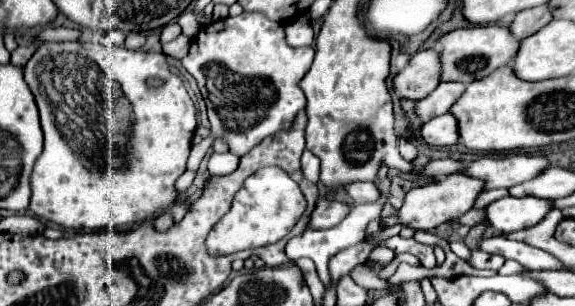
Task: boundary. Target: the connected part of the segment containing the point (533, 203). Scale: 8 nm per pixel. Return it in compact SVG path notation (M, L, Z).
M505 196L485 206L485 222L499 230L501 234L509 234L537 224L549 210L551 210L549 200L539 200L533 196L527 198Z

